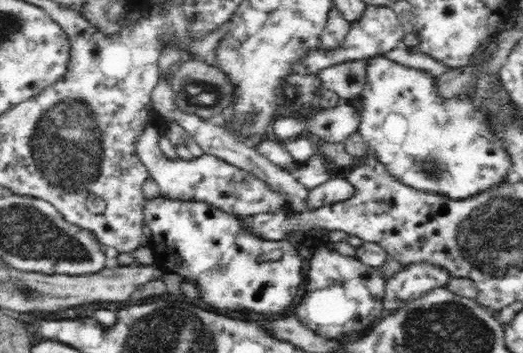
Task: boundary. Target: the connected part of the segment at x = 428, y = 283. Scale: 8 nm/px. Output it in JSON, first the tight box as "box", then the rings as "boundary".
{"box":[382,263,450,310],"boundary":[[[425,263],[407,264],[394,273],[386,282],[382,306],[387,310],[397,310],[433,289],[443,288],[450,280],[445,268]]]}

